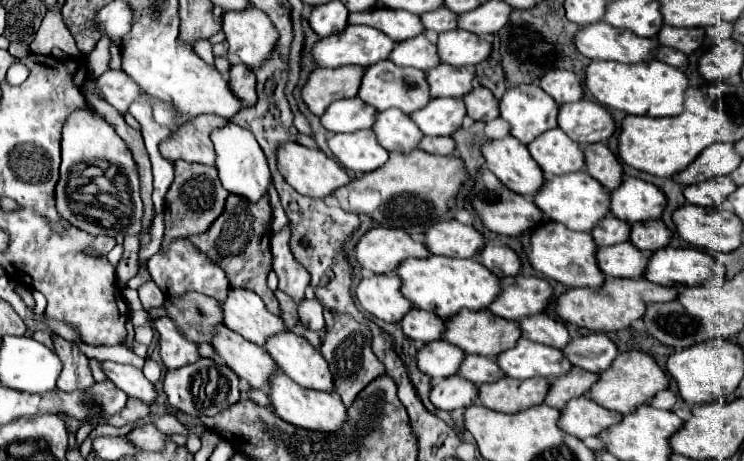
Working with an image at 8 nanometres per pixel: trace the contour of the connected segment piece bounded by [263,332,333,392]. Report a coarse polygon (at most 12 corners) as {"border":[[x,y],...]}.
{"border":[[299,334],[263,346],[299,386],[333,390],[325,358]]}

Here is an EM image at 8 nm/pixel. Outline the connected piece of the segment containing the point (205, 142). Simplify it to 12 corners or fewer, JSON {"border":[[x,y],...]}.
{"border":[[195,116],[159,152],[169,162],[187,160],[215,166],[211,132],[227,120]]}

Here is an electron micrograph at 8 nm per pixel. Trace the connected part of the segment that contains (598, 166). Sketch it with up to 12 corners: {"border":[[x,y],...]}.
{"border":[[587,144],[585,172],[607,190],[623,168],[607,144]]}

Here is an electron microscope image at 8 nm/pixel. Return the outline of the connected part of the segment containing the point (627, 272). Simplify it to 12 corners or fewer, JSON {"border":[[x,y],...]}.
{"border":[[631,242],[597,250],[609,278],[639,278],[647,258]]}

